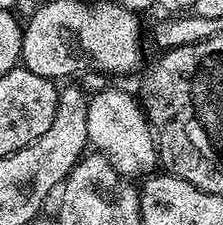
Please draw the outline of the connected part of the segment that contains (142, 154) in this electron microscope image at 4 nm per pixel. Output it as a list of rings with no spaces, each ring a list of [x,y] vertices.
[[[109,87],[105,93],[91,94],[86,111],[86,129],[91,148],[103,153],[120,176],[143,179],[157,168],[156,138],[139,100],[133,94],[131,97],[116,87]]]

